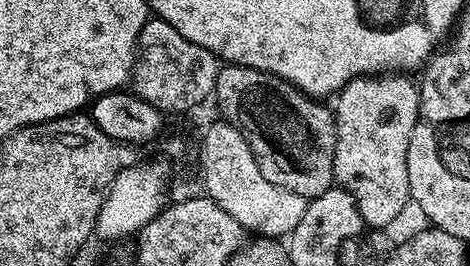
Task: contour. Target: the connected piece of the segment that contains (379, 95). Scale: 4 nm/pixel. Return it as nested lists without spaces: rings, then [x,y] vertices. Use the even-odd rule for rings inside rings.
[[[369,74],[366,76],[357,76],[341,88],[338,95],[335,97],[334,115],[336,118],[336,145],[334,146],[334,170],[332,171],[332,179],[339,187],[347,190],[354,198],[354,202],[358,206],[358,214],[363,218],[365,225],[369,229],[387,229],[390,225],[399,218],[404,212],[404,207],[409,207],[410,197],[410,178],[406,174],[406,154],[410,150],[410,134],[416,125],[416,119],[420,113],[420,90],[415,79],[411,80],[411,75],[408,74]]]

